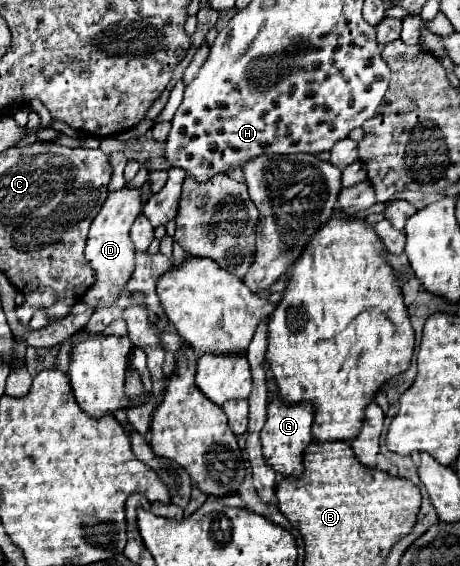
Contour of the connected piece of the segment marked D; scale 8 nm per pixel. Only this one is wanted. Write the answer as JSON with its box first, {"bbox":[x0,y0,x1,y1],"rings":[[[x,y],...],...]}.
{"bbox":[84,186,142,308],"rings":[[[124,186],[120,190],[108,192],[108,198],[106,198],[104,206],[100,208],[98,216],[92,220],[90,234],[88,234],[88,244],[86,244],[86,252],[84,252],[88,264],[96,272],[94,286],[84,294],[86,304],[90,304],[94,308],[112,304],[118,298],[122,286],[126,284],[126,278],[130,278],[130,274],[134,270],[134,252],[136,252],[134,244],[130,240],[130,226],[134,224],[138,214],[142,214],[140,188]]]}

